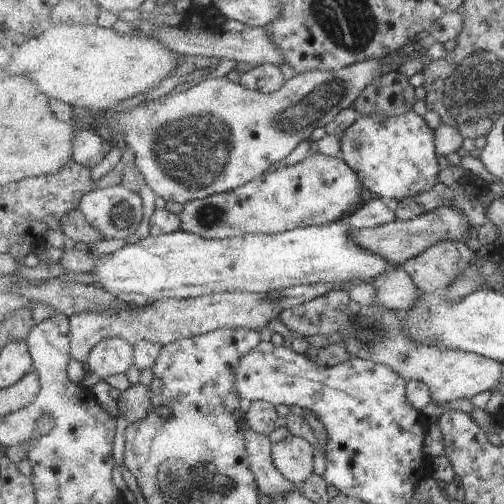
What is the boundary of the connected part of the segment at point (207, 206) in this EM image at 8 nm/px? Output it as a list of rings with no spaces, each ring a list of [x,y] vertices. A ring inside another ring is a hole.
[[[321,152],[311,154],[294,165],[278,166],[243,184],[233,192],[224,192],[208,196],[201,200],[193,200],[184,204],[180,214],[182,230],[202,236],[206,239],[230,239],[246,234],[276,235],[285,231],[309,226],[323,226],[343,218],[347,212],[353,210],[361,202],[363,183],[359,175],[343,160],[341,155],[331,158],[323,156]]]

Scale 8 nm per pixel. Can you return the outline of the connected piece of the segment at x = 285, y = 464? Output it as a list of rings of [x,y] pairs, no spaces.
[[[291,435],[273,443],[272,457],[277,470],[299,487],[315,475],[315,448],[303,437]]]

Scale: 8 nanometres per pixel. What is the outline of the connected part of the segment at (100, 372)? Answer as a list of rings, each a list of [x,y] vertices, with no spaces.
[[[110,338],[100,342],[91,351],[87,369],[100,379],[126,374],[135,365],[134,345],[122,338]]]

